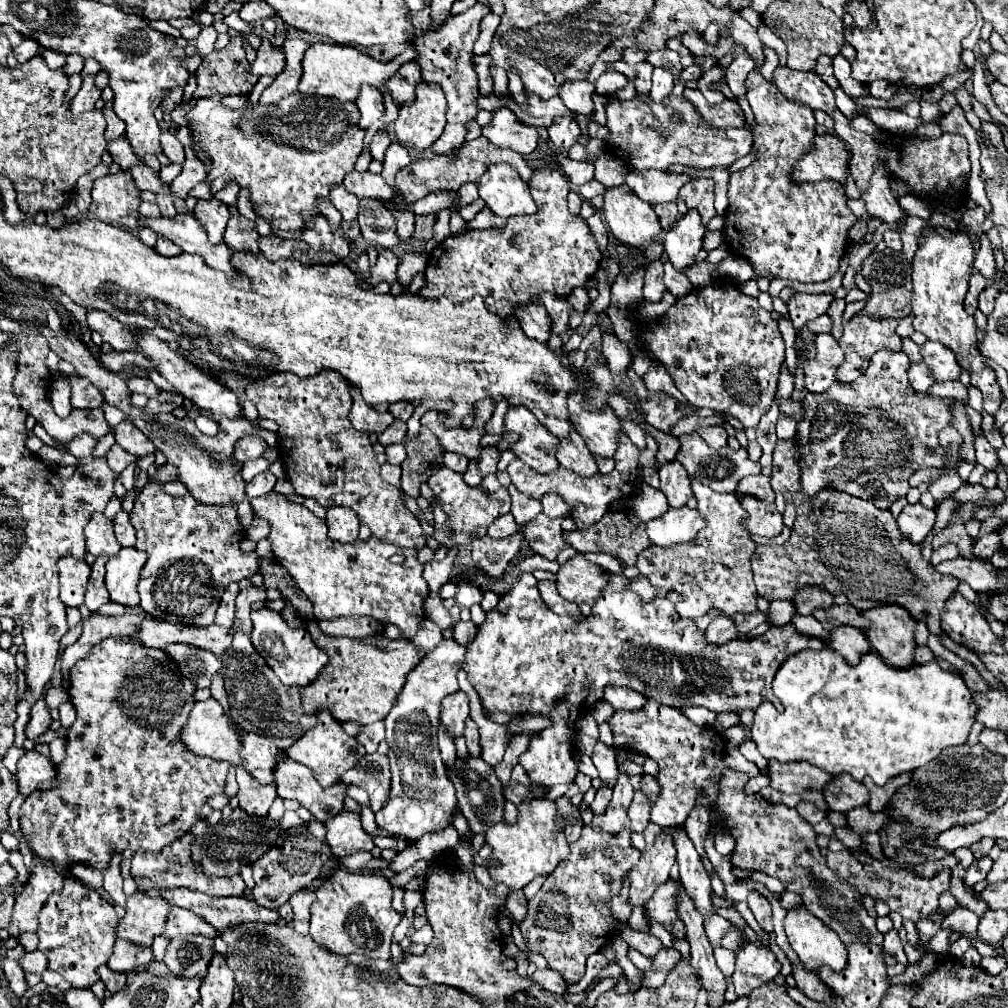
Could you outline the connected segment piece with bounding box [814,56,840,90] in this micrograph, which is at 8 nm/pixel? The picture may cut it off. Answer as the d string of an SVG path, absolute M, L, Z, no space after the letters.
M820 56L820 58L818 58L818 66L814 68L814 72L820 74L820 78L822 78L824 82L828 82L830 88L836 90L836 88L840 88L840 84L838 84L832 68L834 68L834 66L832 66L832 58L830 58L830 56Z

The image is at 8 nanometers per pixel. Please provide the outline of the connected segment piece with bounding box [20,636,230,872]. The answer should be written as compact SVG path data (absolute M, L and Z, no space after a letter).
M118 636L118 638L106 638L100 644L92 646L90 654L86 658L82 658L80 662L74 664L72 674L70 674L70 700L78 712L76 722L68 728L68 746L66 746L66 760L62 764L58 764L58 786L50 788L50 790L42 790L40 794L30 794L26 798L26 802L22 804L20 810L20 832L26 840L26 844L36 852L36 856L52 866L54 870L64 870L70 862L76 864L86 864L92 866L100 872L108 870L108 864L112 860L112 854L116 852L124 852L126 848L140 852L152 852L158 854L164 846L180 840L180 836L184 836L186 832L190 832L190 828L200 820L200 808L208 802L208 798L212 794L224 792L226 786L226 774L228 774L228 762L216 762L216 760L208 760L208 758L200 758L196 754L192 754L184 742L180 742L180 730L184 728L184 722L188 720L188 714L192 710L192 706L196 704L194 700L194 692L196 686L194 682L188 682L188 678L184 678L180 674L180 670L176 670L176 664L172 662L172 658L168 658L166 650L160 648L148 648L144 646L140 640L130 638L130 636Z

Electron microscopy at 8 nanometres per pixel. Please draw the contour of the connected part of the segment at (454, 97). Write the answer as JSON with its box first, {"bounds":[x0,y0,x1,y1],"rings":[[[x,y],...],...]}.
{"bounds":[412,2,490,156],"rings":[[[478,2],[468,12],[462,12],[458,16],[450,16],[448,22],[442,28],[438,28],[436,32],[428,32],[428,34],[412,40],[412,48],[418,54],[416,62],[422,68],[422,78],[426,82],[440,84],[444,94],[446,94],[446,100],[448,100],[448,112],[446,112],[448,124],[444,128],[442,136],[432,144],[432,152],[438,156],[446,156],[450,152],[460,150],[462,144],[466,142],[466,138],[464,138],[468,132],[466,124],[476,120],[476,114],[478,114],[476,98],[480,98],[480,92],[478,92],[478,74],[476,74],[474,64],[472,64],[472,58],[474,58],[472,48],[474,48],[474,42],[480,34],[480,28],[478,28],[480,20],[488,12],[490,12],[490,8],[486,4]]]}

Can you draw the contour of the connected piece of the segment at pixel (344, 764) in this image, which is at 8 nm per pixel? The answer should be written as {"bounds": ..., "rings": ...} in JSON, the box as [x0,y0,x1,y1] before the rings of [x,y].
{"bounds":[286,710,366,788],"rings":[[[322,710],[318,714],[318,724],[312,730],[308,730],[300,740],[296,740],[296,744],[290,746],[286,750],[286,754],[292,760],[312,768],[316,780],[326,788],[326,786],[332,786],[334,782],[340,782],[342,774],[346,770],[350,770],[352,766],[356,766],[356,762],[366,754],[366,750],[362,744],[358,744],[356,738],[352,738],[344,732],[342,724],[336,722],[336,718],[332,718],[332,714],[328,714],[328,710]]]}

